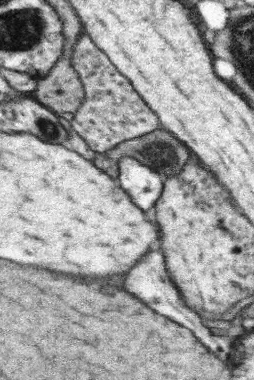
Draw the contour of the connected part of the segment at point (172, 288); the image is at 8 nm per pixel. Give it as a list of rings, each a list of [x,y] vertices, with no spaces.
[[[161,250],[157,252],[151,252],[147,254],[147,258],[143,258],[143,262],[139,262],[139,266],[135,266],[135,270],[129,272],[127,276],[127,290],[131,294],[135,294],[137,298],[141,298],[143,302],[147,302],[153,310],[157,310],[159,314],[179,322],[181,326],[187,326],[195,332],[195,336],[207,346],[211,348],[219,358],[223,358],[223,362],[229,362],[229,346],[231,346],[231,356],[235,352],[233,348],[233,342],[236,340],[231,339],[231,344],[229,344],[229,338],[223,338],[223,342],[219,342],[219,337],[211,330],[209,330],[209,325],[198,312],[195,312],[190,306],[186,305],[186,302],[182,299],[181,291],[177,288],[177,285],[173,282],[170,277],[167,264],[166,256],[162,254]]]

